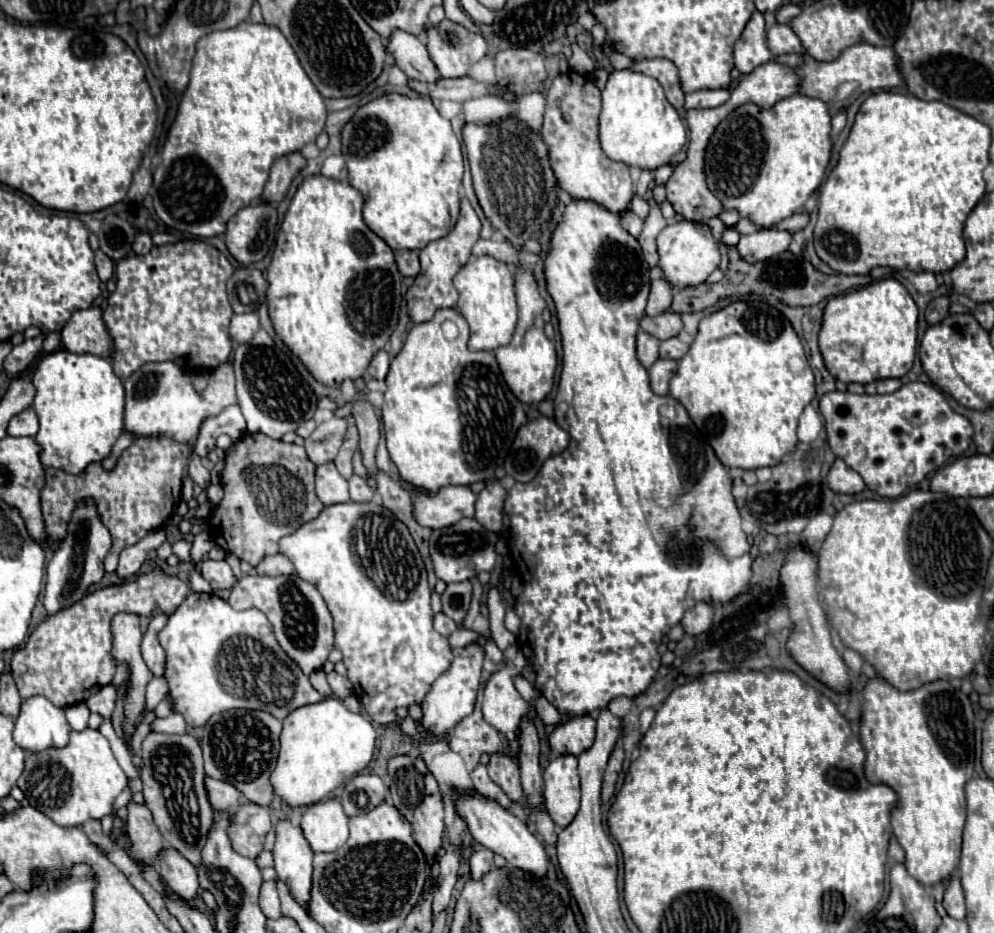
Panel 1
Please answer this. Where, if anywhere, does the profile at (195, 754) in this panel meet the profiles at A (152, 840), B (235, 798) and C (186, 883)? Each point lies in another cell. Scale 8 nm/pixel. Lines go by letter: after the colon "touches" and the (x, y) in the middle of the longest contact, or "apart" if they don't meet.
A: touches (155, 824)
B: touches (208, 797)
C: touches (181, 855)

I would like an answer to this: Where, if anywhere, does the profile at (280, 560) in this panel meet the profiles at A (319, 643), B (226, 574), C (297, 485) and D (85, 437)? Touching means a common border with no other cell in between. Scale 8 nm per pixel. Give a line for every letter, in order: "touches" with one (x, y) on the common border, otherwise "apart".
A: touches (272, 575)
B: apart
C: touches (265, 556)
D: apart

